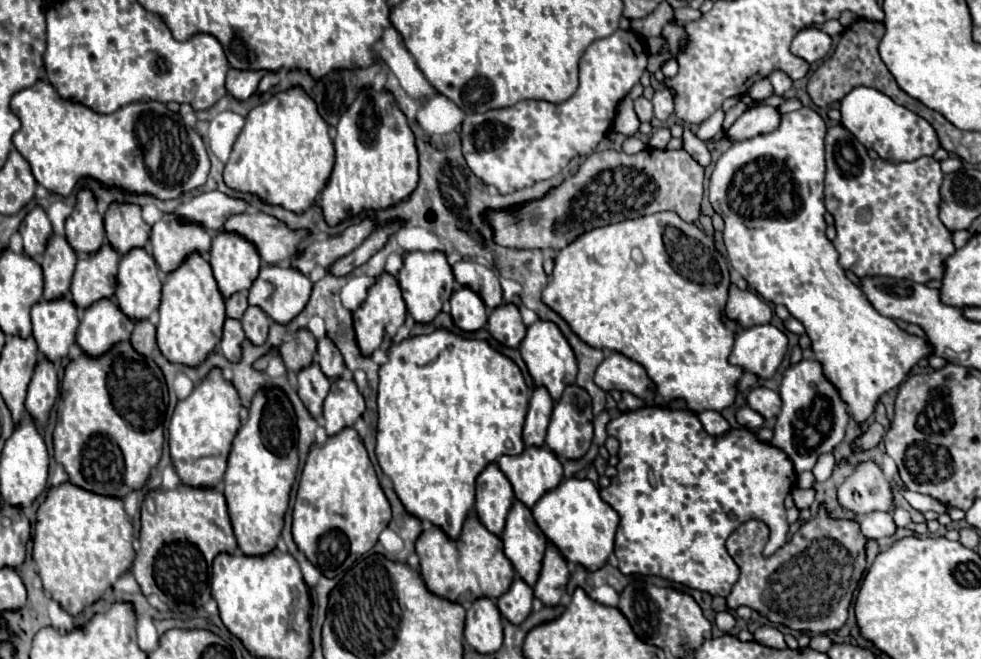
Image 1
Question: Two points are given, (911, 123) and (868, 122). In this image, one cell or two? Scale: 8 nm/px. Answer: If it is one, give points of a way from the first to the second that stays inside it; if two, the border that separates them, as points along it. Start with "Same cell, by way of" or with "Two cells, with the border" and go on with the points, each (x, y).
Same cell, by way of (875, 125)

